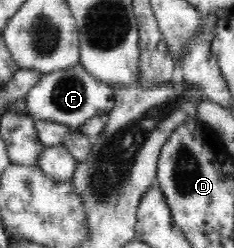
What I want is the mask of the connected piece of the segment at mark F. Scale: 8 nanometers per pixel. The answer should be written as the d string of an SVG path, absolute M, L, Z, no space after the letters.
M81 64L42 75L24 99L26 116L34 121L67 125L72 129L80 129L83 124L95 117L106 118L114 109L114 105L114 86L97 80Z

